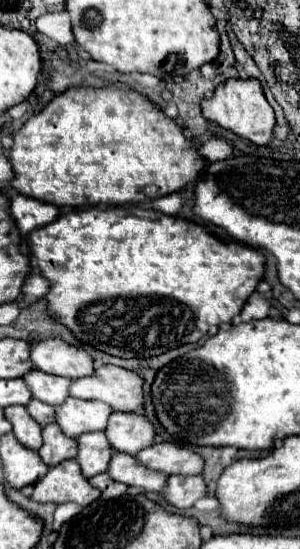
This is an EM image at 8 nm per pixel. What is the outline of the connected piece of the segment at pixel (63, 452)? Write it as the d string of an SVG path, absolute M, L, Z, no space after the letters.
M49 423L43 427L43 445L37 453L43 459L43 463L47 467L51 467L51 465L57 465L65 459L75 457L77 455L77 441L65 437L55 423Z

